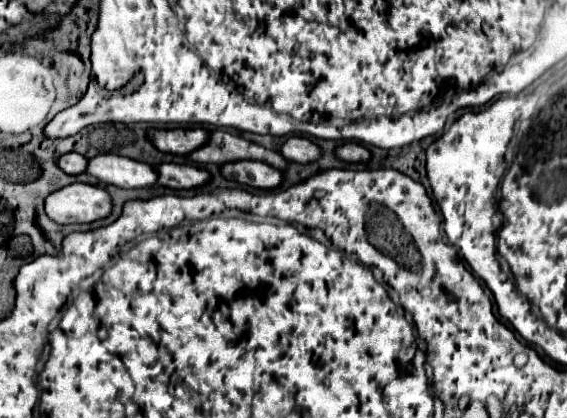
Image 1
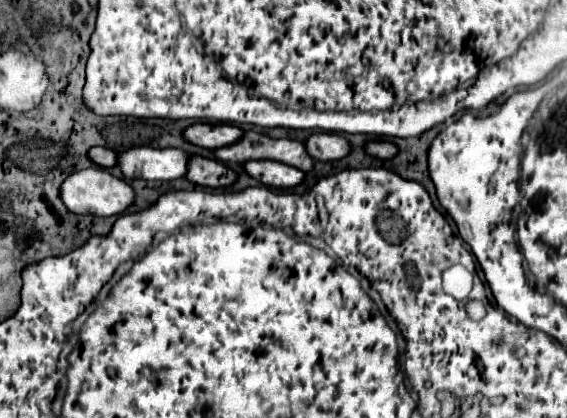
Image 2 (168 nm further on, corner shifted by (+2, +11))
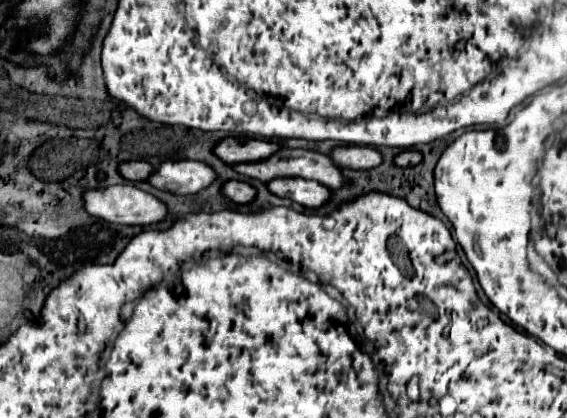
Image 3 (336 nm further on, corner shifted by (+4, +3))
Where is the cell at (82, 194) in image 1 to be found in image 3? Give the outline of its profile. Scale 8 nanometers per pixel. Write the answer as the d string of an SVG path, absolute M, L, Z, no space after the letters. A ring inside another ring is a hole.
M108 186L84 192L84 210L112 224L154 224L166 216L166 206L136 186Z

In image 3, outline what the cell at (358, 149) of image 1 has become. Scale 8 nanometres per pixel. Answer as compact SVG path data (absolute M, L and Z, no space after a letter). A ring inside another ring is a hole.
M404 150L404 152L396 154L394 164L396 164L396 166L414 166L414 164L418 164L420 160L422 160L422 154L420 154L420 152L416 152L416 150Z

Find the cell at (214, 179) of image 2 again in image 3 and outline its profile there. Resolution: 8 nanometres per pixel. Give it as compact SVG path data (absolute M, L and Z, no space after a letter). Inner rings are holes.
M226 180L224 184L222 184L222 190L220 190L226 198L230 198L232 202L236 202L236 204L248 204L248 202L252 202L254 200L254 196L256 196L256 190L250 186L250 184L246 184L246 182L240 182L240 180Z

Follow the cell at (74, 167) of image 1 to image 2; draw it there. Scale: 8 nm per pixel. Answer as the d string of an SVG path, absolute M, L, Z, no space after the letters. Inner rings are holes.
M92 148L90 158L102 168L116 166L116 162L118 162L118 154L114 150L110 150L110 148Z

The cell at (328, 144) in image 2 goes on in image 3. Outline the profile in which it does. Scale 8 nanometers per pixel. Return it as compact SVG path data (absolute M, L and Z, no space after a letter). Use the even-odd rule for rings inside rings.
M336 146L330 152L330 160L334 160L340 168L352 168L352 170L368 170L382 162L382 156L374 148L366 146Z

